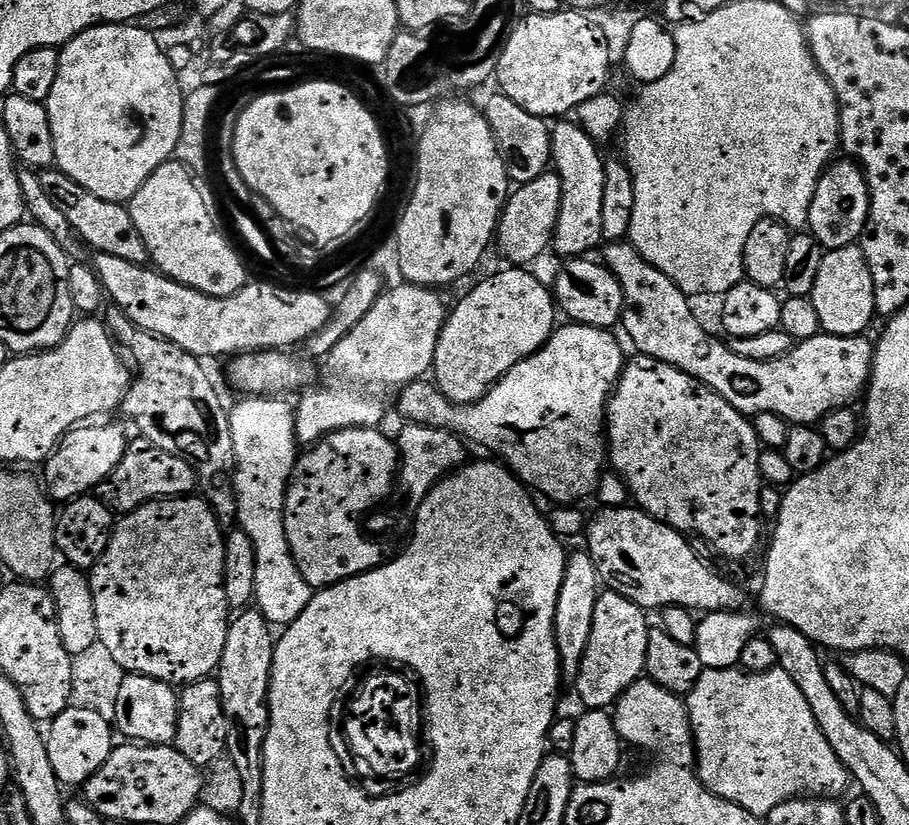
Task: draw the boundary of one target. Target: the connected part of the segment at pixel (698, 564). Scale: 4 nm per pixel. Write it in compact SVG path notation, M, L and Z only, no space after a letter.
M639 506L623 508L604 508L596 517L587 521L586 551L592 555L596 572L600 575L601 585L607 591L622 594L630 598L638 607L645 610L663 610L682 606L700 614L714 612L739 612L745 607L744 592L732 580L719 576L694 549L688 545L689 537L668 524L655 520L650 513Z

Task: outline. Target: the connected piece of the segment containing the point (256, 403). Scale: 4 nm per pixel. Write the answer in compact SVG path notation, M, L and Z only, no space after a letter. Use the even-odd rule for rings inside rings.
M258 396L255 398L244 398L241 404L231 405L230 411L228 413L228 421L230 422L230 434L234 438L234 454L236 455L236 475L234 477L236 481L236 520L238 521L239 531L244 532L250 538L250 542L254 542L254 554L256 555L256 569L254 570L254 582L256 583L256 599L254 601L255 607L262 613L265 618L268 619L268 623L273 626L287 626L293 624L294 621L298 618L298 614L302 614L302 610L306 610L306 606L310 606L310 602L312 601L314 590L308 583L306 582L306 578L302 578L302 574L298 570L298 566L294 562L294 558L292 557L292 551L290 550L290 546L288 545L288 539L286 538L286 526L284 525L284 503L286 502L286 494L288 493L288 483L292 480L292 472L296 468L296 462L298 459L298 451L296 452L296 448L298 449L298 441L296 439L296 409L290 403L287 404L287 399L284 398L269 398L267 396Z

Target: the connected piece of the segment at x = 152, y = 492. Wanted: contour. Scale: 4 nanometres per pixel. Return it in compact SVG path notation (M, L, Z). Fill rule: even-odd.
M136 438L124 451L122 462L118 462L115 470L104 479L98 495L113 513L127 514L144 504L151 504L153 500L191 497L197 488L196 472L182 458L166 450L158 450L143 438Z

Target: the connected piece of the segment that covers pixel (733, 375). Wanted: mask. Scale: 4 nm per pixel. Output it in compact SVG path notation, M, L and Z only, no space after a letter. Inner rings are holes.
M612 242L603 249L603 263L618 278L624 295L624 315L622 317L622 329L632 339L635 351L641 356L649 356L658 362L666 362L705 384L710 390L714 390L734 410L744 413L749 418L758 415L778 415L792 426L816 426L823 416L830 414L839 408L847 408L855 405L865 395L868 381L872 378L872 353L873 341L867 335L859 336L829 336L821 334L801 340L782 358L773 360L755 360L754 358L742 358L734 354L734 350L727 343L723 344L716 336L711 336L700 325L698 317L692 313L689 297L684 295L677 284L662 270L650 266L642 254L631 242Z

